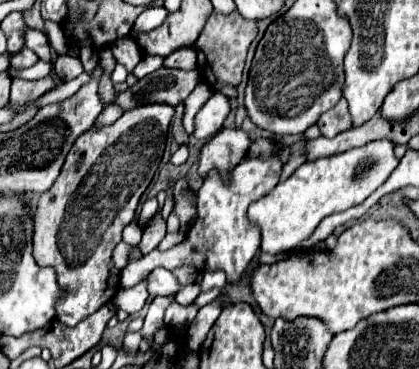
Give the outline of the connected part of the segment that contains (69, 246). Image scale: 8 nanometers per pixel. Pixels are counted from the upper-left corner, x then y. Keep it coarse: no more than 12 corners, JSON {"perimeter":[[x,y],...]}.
{"perimeter":[[174,108],[90,128],[40,194],[34,258],[76,326],[120,286],[110,256]]}

